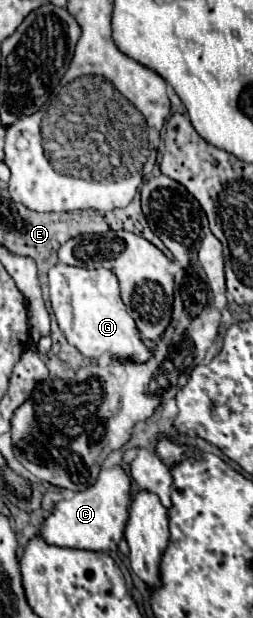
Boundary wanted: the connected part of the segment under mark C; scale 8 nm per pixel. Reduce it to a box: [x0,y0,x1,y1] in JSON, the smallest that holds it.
[37,465,131,551]

